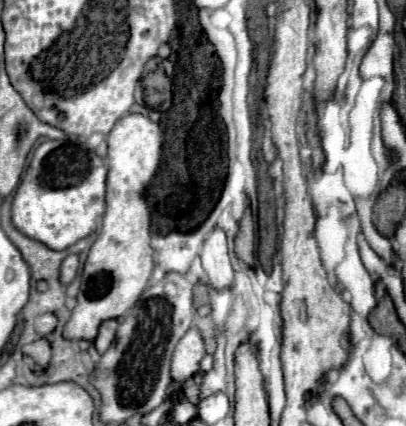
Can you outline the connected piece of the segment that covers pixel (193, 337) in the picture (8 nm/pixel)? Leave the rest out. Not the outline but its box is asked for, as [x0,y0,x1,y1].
[170,329,206,385]

